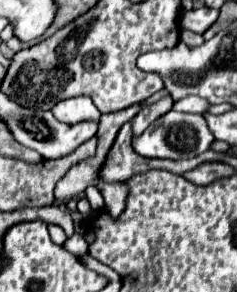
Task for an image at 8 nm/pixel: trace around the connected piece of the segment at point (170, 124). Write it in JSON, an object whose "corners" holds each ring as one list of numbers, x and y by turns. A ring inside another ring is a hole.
{"corners":[[170,111,156,123,152,123,140,137,134,139,134,149,142,157,158,157,158,159,192,159,200,153,204,153,210,143,214,141,214,135,210,133,204,115,190,115,190,113,178,113]]}

